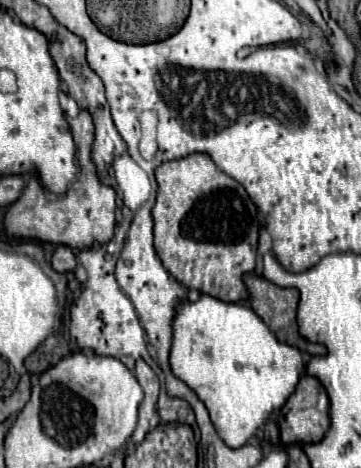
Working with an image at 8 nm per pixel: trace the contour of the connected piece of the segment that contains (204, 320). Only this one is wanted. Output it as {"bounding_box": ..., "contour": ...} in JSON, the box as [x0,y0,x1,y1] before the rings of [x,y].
{"bounding_box":[169,294,303,446],"contour":[[[201,294],[197,302],[183,300],[177,304],[177,316],[173,318],[173,344],[169,354],[171,372],[183,380],[207,406],[211,422],[219,438],[231,446],[243,446],[267,420],[271,410],[281,408],[295,390],[303,358],[299,348],[279,342],[265,322],[249,308],[235,302],[221,302],[213,296]]]}

